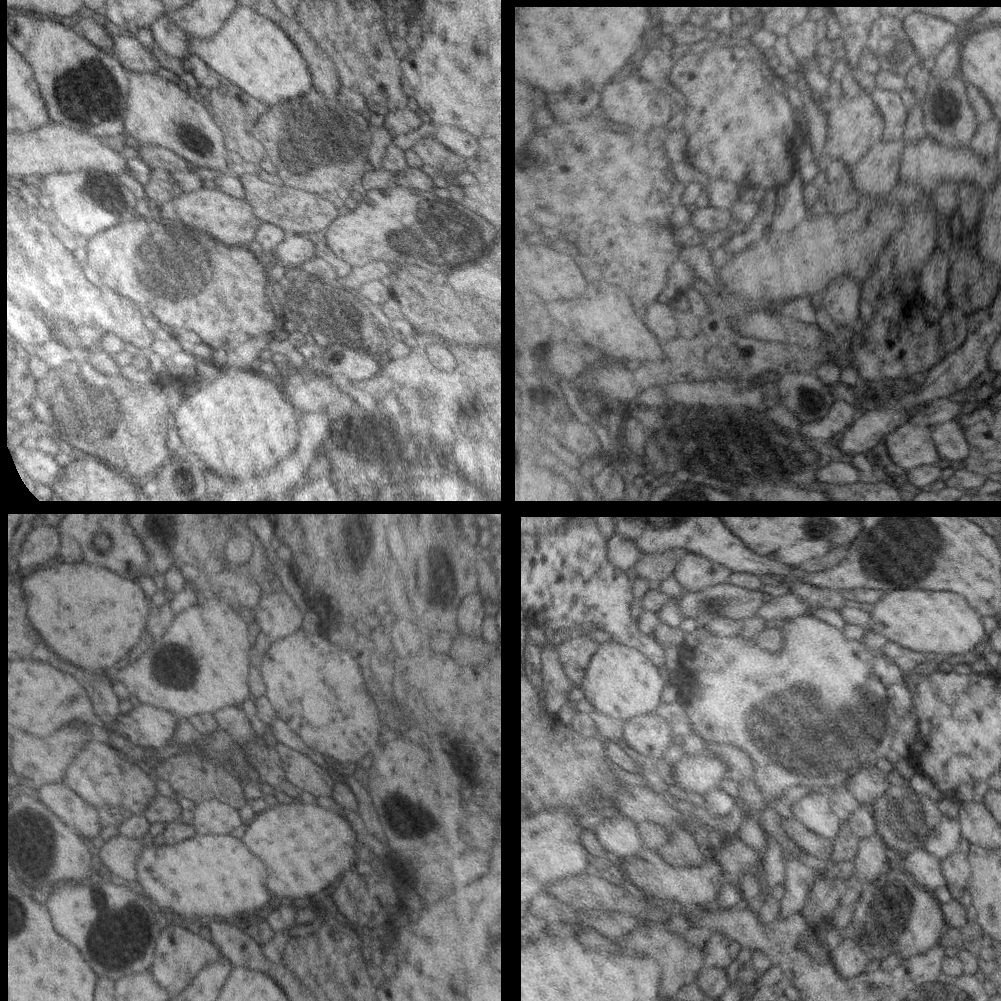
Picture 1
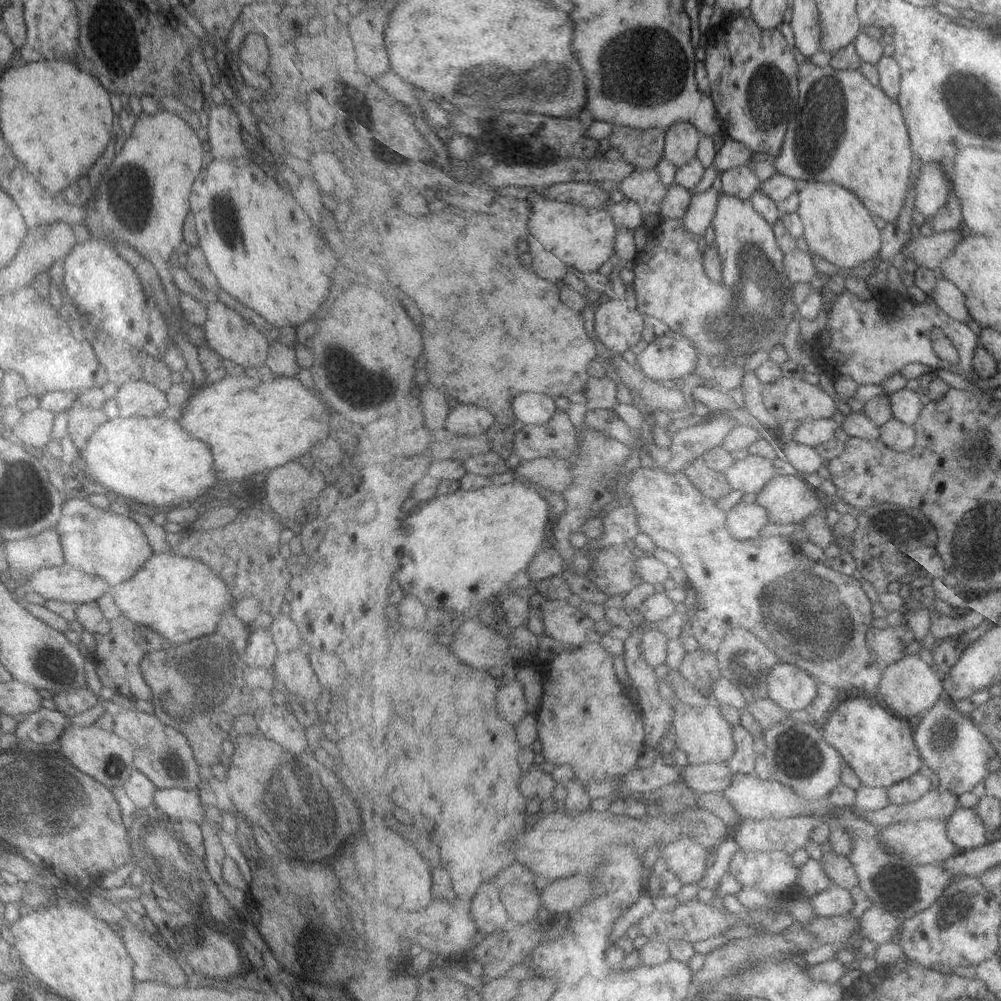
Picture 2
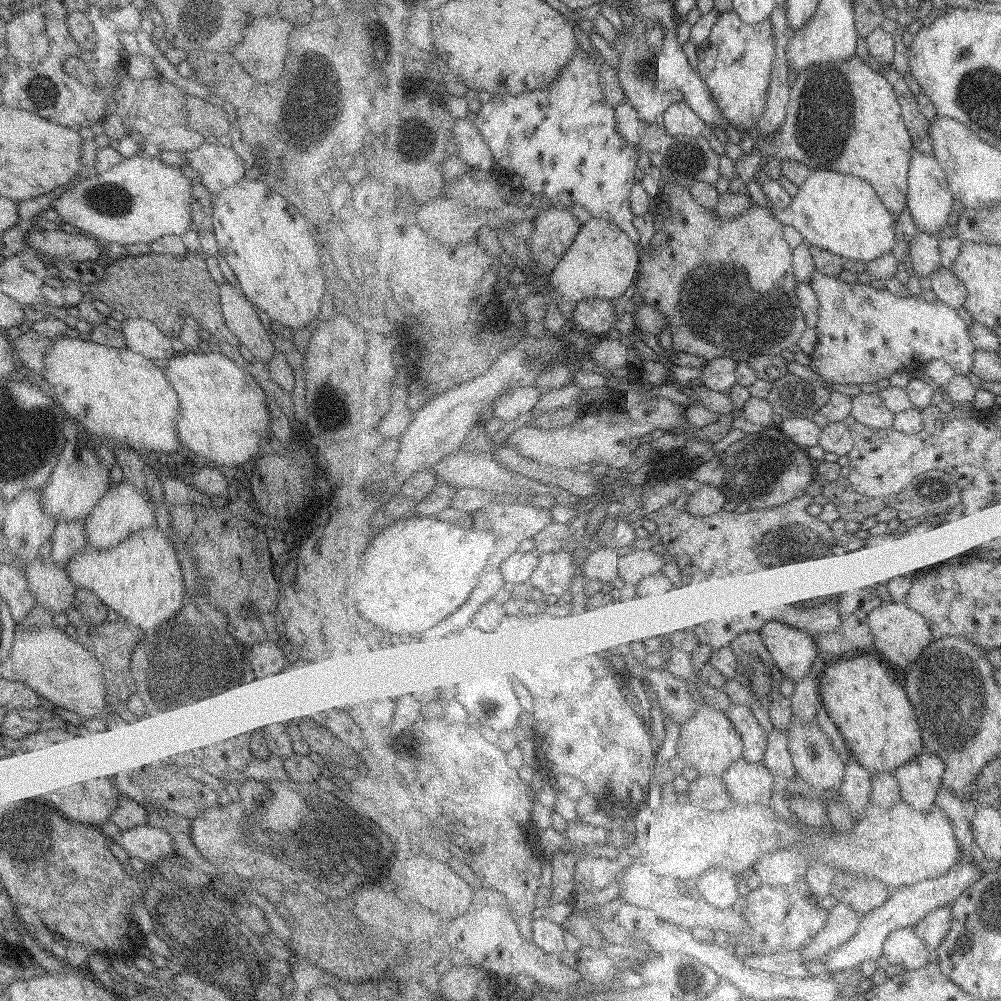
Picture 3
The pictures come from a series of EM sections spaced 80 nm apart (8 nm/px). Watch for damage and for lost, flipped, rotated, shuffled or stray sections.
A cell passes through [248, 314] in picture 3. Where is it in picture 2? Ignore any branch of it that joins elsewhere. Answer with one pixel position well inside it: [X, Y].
[233, 339]

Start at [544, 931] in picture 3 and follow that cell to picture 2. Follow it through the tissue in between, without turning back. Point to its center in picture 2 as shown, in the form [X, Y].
[486, 905]

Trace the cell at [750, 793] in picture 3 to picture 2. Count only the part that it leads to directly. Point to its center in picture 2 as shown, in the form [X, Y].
[704, 778]

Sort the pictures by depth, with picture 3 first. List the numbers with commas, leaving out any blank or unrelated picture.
3, 1, 2

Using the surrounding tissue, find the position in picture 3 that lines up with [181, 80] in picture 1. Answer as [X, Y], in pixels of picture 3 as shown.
[65, 616]

